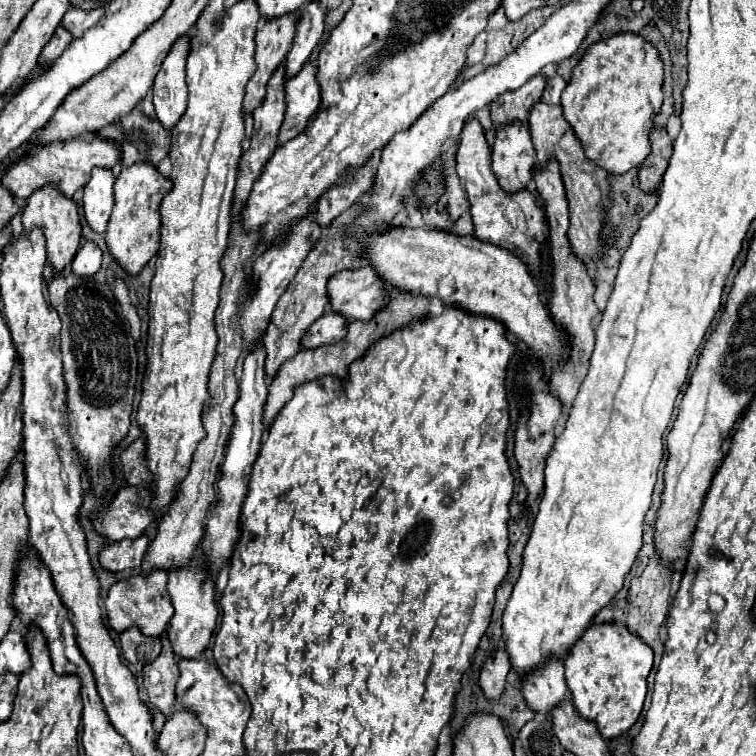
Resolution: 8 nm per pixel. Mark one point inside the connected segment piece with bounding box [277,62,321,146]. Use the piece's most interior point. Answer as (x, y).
(303, 95)

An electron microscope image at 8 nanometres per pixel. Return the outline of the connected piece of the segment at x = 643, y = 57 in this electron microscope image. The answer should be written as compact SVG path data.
M617 34L589 46L581 62L573 68L573 76L561 98L563 118L571 124L585 150L585 156L609 174L625 174L633 166L639 166L651 150L649 132L653 128L653 118L663 102L661 86L663 62L659 58L659 52L639 34Z

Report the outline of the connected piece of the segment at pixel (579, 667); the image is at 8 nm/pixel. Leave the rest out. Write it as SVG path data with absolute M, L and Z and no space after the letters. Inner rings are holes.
M591 624L589 632L575 642L565 660L565 680L573 696L573 706L583 720L597 724L605 740L627 732L639 718L647 694L647 676L653 666L653 650L627 628L609 624Z

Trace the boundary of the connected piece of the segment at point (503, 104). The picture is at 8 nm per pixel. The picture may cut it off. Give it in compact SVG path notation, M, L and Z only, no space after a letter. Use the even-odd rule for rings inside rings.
M539 74L525 82L519 90L505 92L497 100L491 102L491 122L493 128L507 126L511 122L527 122L527 116L533 108L533 104L541 98L541 92L545 88L547 80Z

